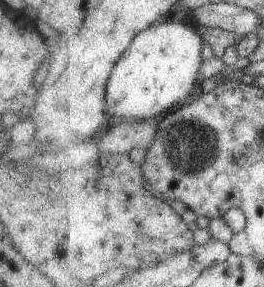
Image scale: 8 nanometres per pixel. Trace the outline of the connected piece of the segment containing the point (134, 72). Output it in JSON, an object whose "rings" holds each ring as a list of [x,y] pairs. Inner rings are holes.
{"rings":[[[168,19],[143,29],[117,61],[109,78],[106,92],[108,114],[124,120],[153,122],[177,104],[187,102],[193,88],[199,84],[205,41],[199,28]]]}

